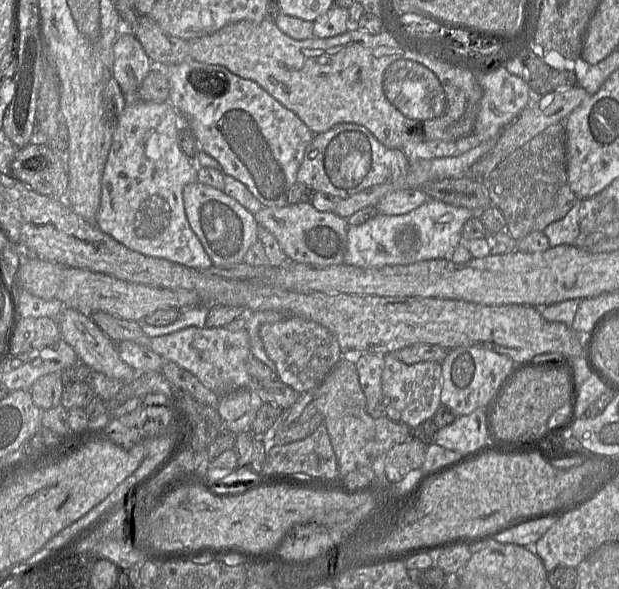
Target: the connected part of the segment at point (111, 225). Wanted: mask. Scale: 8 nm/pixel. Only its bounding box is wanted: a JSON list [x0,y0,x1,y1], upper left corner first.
[97,102,213,271]

